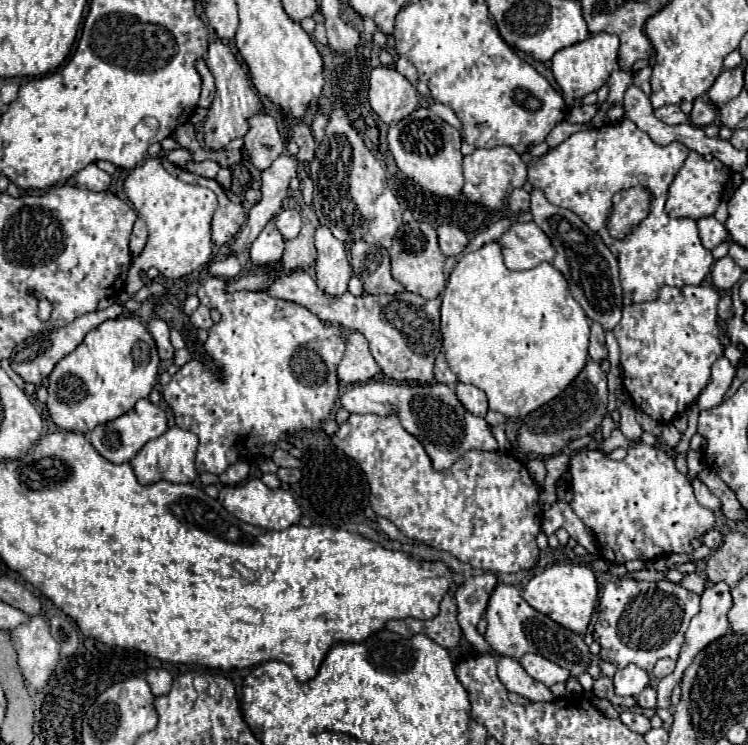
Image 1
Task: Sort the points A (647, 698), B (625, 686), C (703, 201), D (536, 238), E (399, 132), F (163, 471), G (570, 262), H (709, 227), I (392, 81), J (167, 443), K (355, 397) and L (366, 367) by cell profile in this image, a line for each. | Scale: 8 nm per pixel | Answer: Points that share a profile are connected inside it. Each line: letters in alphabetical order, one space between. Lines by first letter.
A
B
C
D
E
F J
G
H
I
K
L

